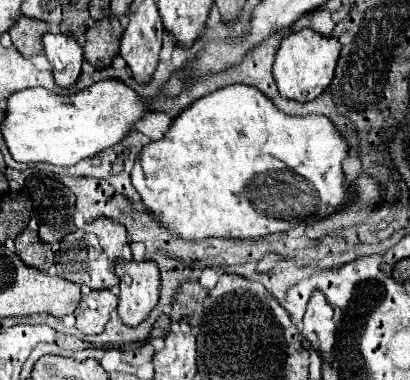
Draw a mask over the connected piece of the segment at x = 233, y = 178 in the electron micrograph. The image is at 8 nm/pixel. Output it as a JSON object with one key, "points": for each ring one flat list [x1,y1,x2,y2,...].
{"points":[[233,84,233,86,219,88,217,92,211,92,203,98,195,100,195,104,185,108,171,122,169,130,165,132,165,136,161,140,145,144,135,160,135,166,131,172,131,182,133,182,135,190,139,192,145,208,157,220,157,224,181,240,205,240,205,238,213,238,213,236,215,238,261,238,261,236,275,234,275,232,287,232,299,224,305,224,313,218,321,218,321,216,331,214,331,212,343,208,345,204,349,204,351,194,349,194,349,188,345,188,345,184,343,184,343,172,341,172,341,160,345,156,347,156,347,144,329,118,319,116,319,114,315,114,315,116,283,114,271,104,271,100,265,94,261,94,255,88,245,86,245,84]]}

